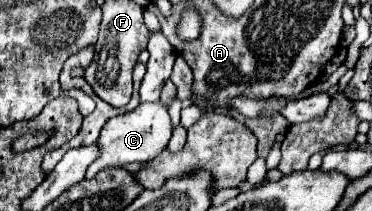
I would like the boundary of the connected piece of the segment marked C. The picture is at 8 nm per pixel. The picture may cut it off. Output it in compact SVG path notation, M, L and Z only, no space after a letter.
M154 102L154 104L138 104L134 110L114 116L104 124L100 130L100 136L96 140L96 146L100 150L100 156L88 166L86 178L94 178L100 170L104 168L120 168L132 162L148 162L154 160L162 150L166 150L168 142L172 136L172 126L170 126L170 116L164 104Z

